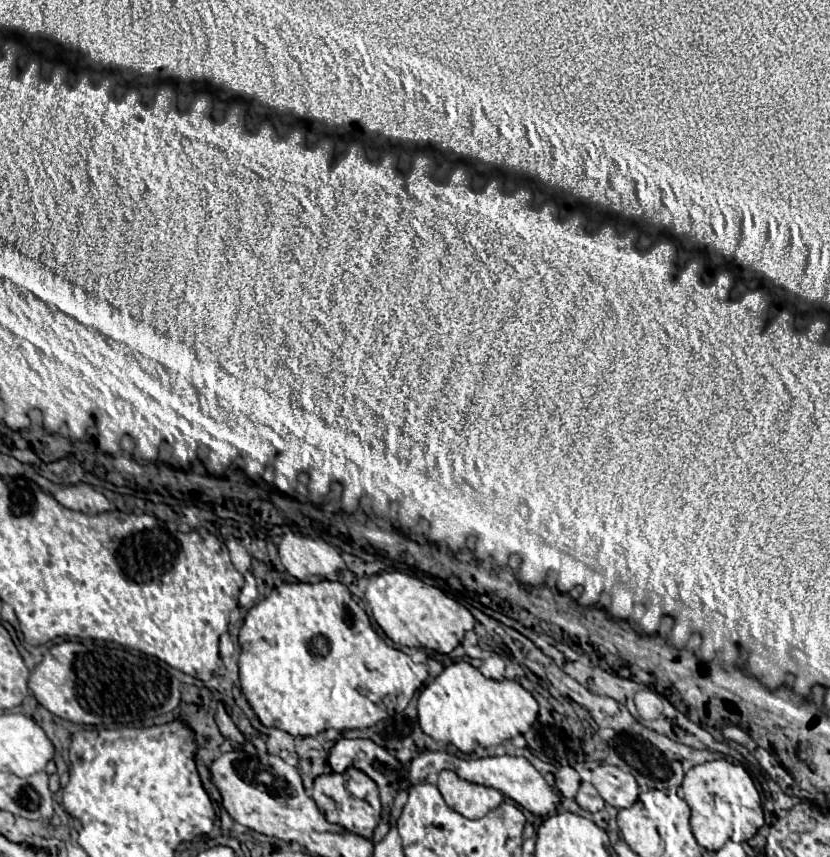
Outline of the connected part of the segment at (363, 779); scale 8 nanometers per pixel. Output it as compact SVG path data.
M357 770L357 774L361 774L361 776L353 778L349 772L343 772L343 774L333 772L333 774L317 776L315 784L313 784L313 796L311 798L317 802L319 810L327 816L329 822L341 824L349 832L371 840L377 824L381 822L381 812L383 812L379 788L365 772Z

